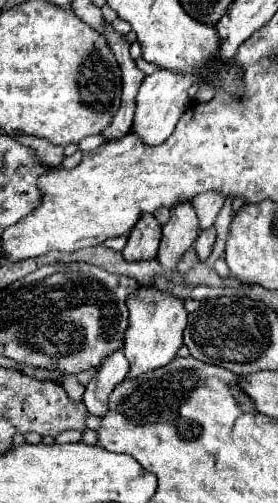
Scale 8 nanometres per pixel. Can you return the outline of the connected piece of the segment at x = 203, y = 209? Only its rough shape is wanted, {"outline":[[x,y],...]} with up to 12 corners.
{"outline":[[197,195],[191,205],[199,231],[213,227],[223,207],[221,195]]}

